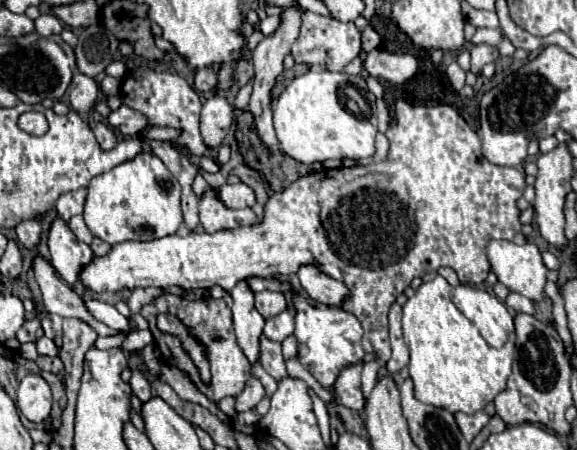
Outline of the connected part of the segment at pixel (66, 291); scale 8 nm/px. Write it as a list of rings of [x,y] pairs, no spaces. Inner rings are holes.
[[[36,258],[32,268],[34,268],[34,274],[36,274],[36,282],[42,290],[42,306],[44,306],[42,316],[44,314],[58,314],[62,318],[78,318],[78,320],[86,322],[88,326],[92,326],[98,336],[120,334],[118,330],[106,326],[104,322],[96,320],[88,312],[84,300],[72,290],[72,286],[68,286],[64,280],[60,280],[56,276],[50,262],[46,262],[44,258]]]

